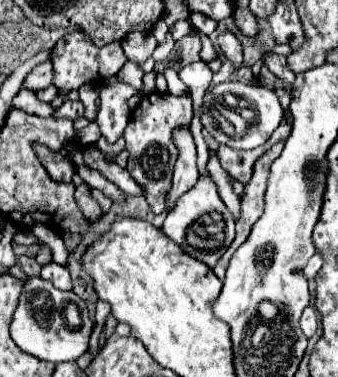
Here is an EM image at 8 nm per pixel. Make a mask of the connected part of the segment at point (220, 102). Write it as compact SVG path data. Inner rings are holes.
M224 81L204 95L204 109L200 115L202 127L222 145L232 149L254 149L264 145L272 131L284 119L284 111L272 89L242 81Z

